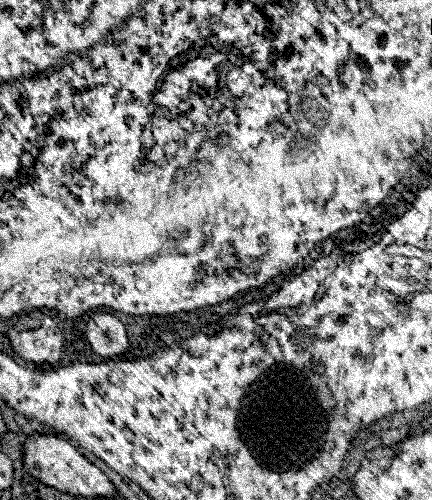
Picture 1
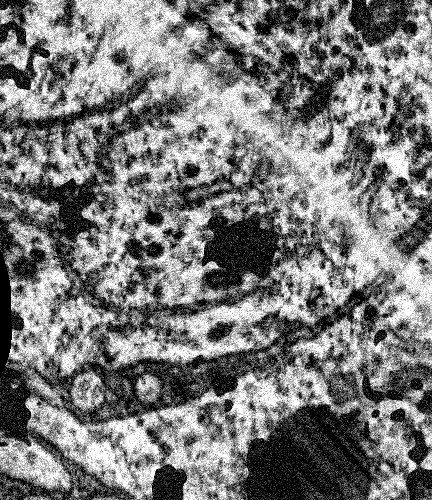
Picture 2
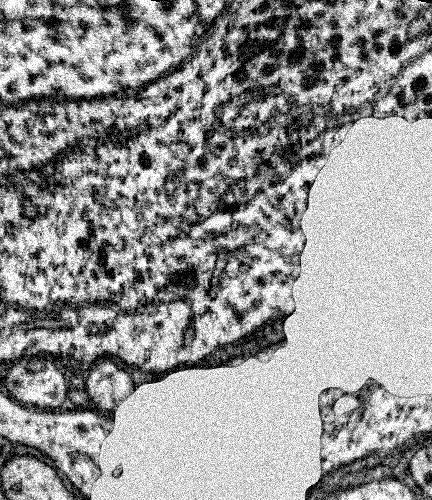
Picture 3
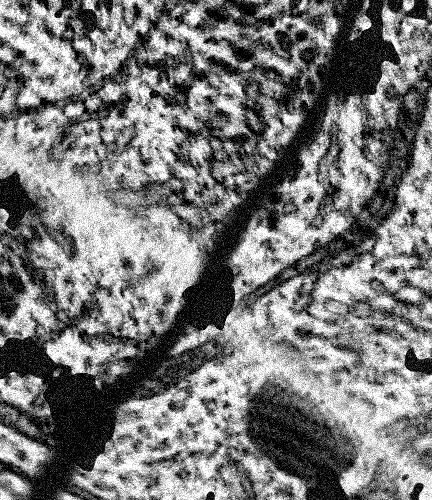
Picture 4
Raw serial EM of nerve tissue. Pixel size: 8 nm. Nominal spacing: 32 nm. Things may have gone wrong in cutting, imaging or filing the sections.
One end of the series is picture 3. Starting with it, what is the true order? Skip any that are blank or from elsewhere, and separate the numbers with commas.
3, 1, 4, 2

